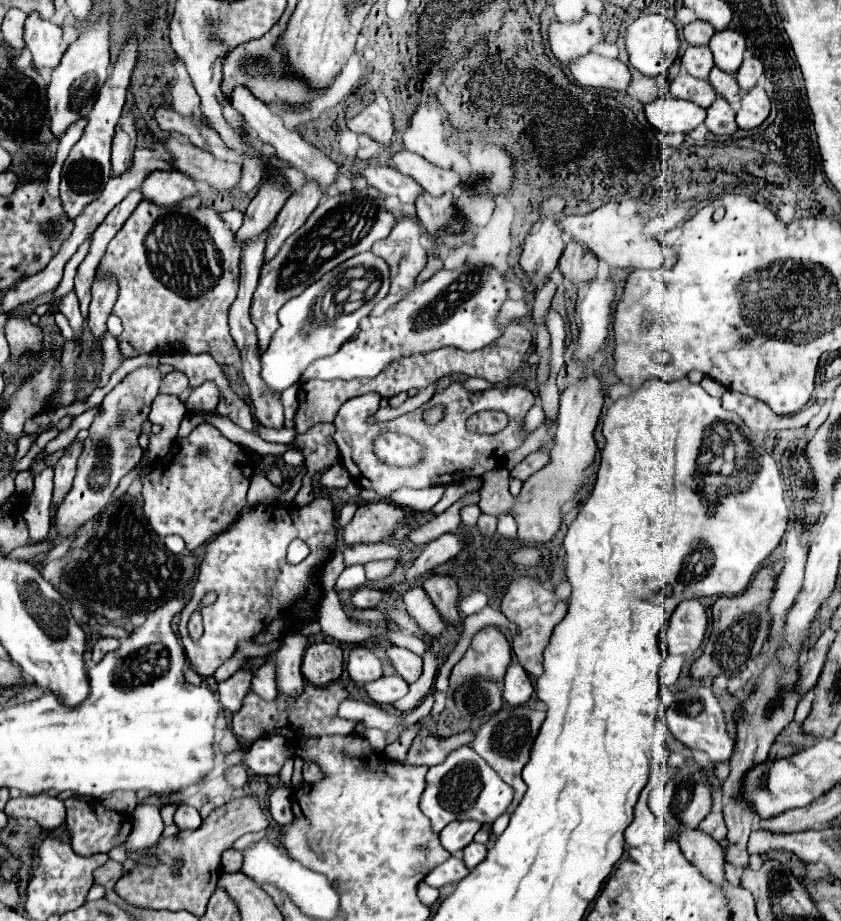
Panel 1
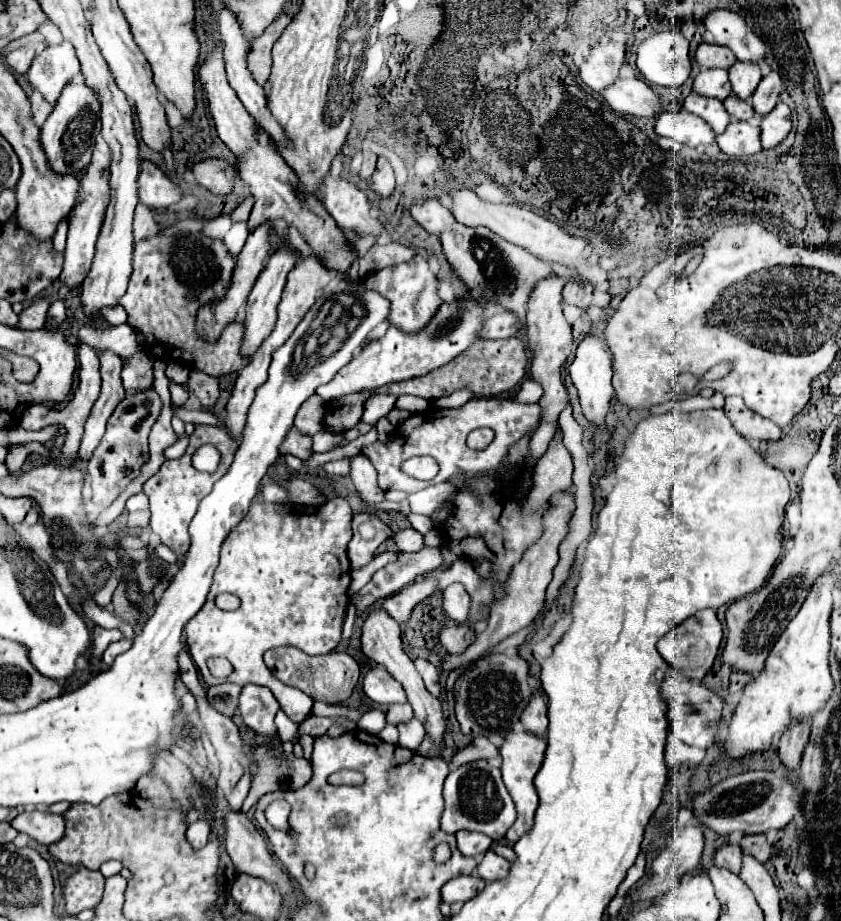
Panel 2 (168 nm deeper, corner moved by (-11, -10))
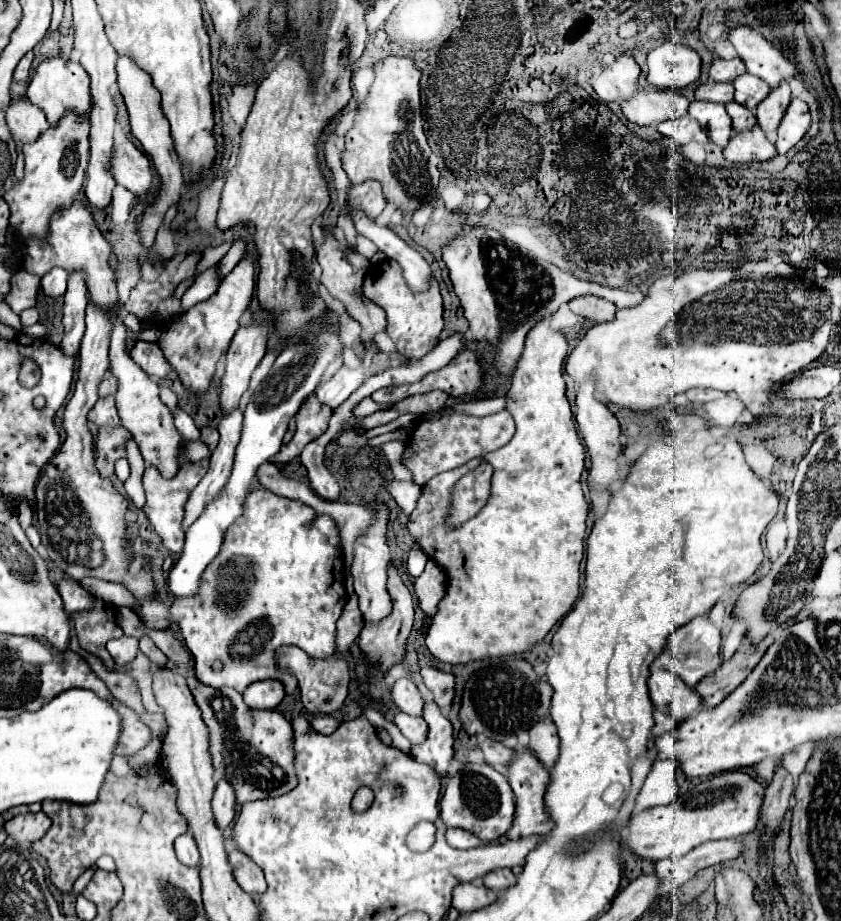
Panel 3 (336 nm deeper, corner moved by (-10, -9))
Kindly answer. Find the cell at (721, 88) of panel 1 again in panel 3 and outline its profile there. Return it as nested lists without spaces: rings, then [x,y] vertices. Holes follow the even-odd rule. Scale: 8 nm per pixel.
[[[735,101],[727,103],[727,105],[725,105],[725,109],[727,109],[729,117],[733,119],[733,127],[735,127],[735,131],[751,129],[751,127],[757,123],[755,113],[753,113],[751,109],[747,109],[747,107],[743,107],[743,105],[739,105],[739,103],[735,103]]]

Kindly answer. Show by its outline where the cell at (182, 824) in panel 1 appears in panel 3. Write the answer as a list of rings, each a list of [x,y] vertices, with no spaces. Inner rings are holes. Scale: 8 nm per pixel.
[[[191,831],[177,837],[175,853],[177,853],[179,861],[183,861],[185,865],[199,865],[199,849],[197,849],[197,843],[195,843],[195,837],[191,835]]]

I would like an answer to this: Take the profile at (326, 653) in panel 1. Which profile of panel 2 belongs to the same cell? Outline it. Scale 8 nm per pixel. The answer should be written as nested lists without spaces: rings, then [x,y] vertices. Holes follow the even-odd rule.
[[[284,646],[284,648],[272,648],[264,654],[264,662],[270,668],[270,672],[282,680],[284,684],[290,684],[294,688],[300,688],[316,702],[328,702],[328,704],[340,704],[350,698],[352,690],[358,684],[360,666],[358,662],[346,654],[346,652],[330,652],[324,656],[308,656],[300,648]]]

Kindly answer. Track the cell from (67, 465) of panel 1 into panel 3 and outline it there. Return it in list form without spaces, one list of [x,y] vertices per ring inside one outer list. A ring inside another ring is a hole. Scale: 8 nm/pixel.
[[[105,375],[105,379],[99,383],[99,397],[109,397],[117,393],[117,377],[115,375]]]

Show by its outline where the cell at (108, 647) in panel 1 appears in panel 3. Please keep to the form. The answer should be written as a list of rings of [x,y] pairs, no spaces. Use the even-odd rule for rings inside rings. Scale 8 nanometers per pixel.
[[[123,635],[119,639],[111,639],[107,643],[107,651],[109,651],[109,655],[113,657],[113,661],[119,667],[127,667],[135,659],[135,655],[139,651],[137,639],[135,637],[127,637],[127,635]]]

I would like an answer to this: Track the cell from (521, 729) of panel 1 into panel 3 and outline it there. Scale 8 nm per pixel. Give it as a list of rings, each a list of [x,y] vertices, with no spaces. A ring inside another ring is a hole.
[[[529,747],[515,749],[515,757],[509,763],[509,785],[515,793],[515,819],[509,829],[509,839],[521,839],[531,835],[547,835],[551,831],[551,819],[547,817],[543,809],[543,795],[549,781],[549,771],[543,767],[543,763],[537,759],[537,755]]]

